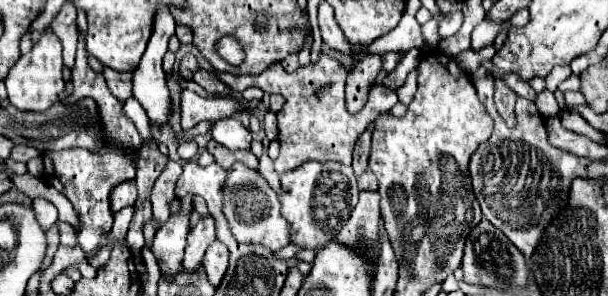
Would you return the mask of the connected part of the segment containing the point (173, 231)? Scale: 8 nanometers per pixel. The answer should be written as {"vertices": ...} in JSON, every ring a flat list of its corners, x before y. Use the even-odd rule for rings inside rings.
{"vertices":[[193,194,186,195,180,201,182,211,178,211,178,215,170,215,168,221,156,231,152,251,162,267,162,275,166,277,176,275,182,263,186,235,190,231,190,209,194,209,192,207,193,197]]}

